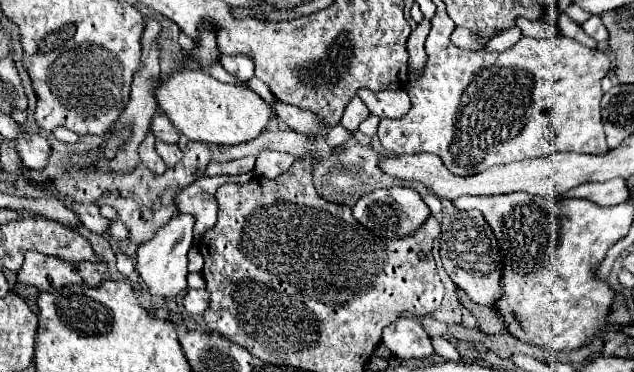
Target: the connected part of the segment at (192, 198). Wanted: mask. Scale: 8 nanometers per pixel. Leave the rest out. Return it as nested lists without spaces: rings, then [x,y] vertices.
[[[222,175],[222,177],[200,177],[192,185],[188,185],[178,197],[176,205],[180,213],[192,213],[196,217],[194,239],[214,227],[216,223],[216,189],[224,183],[246,183],[254,175]]]

